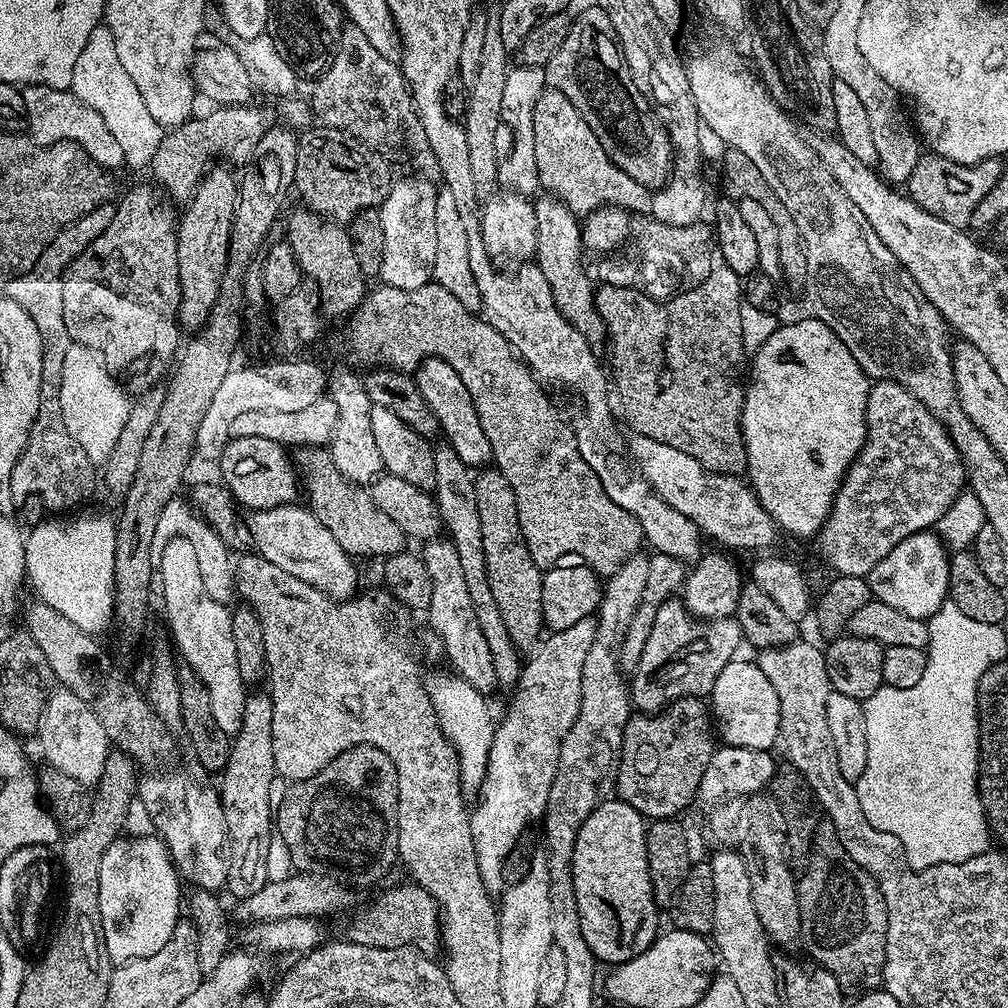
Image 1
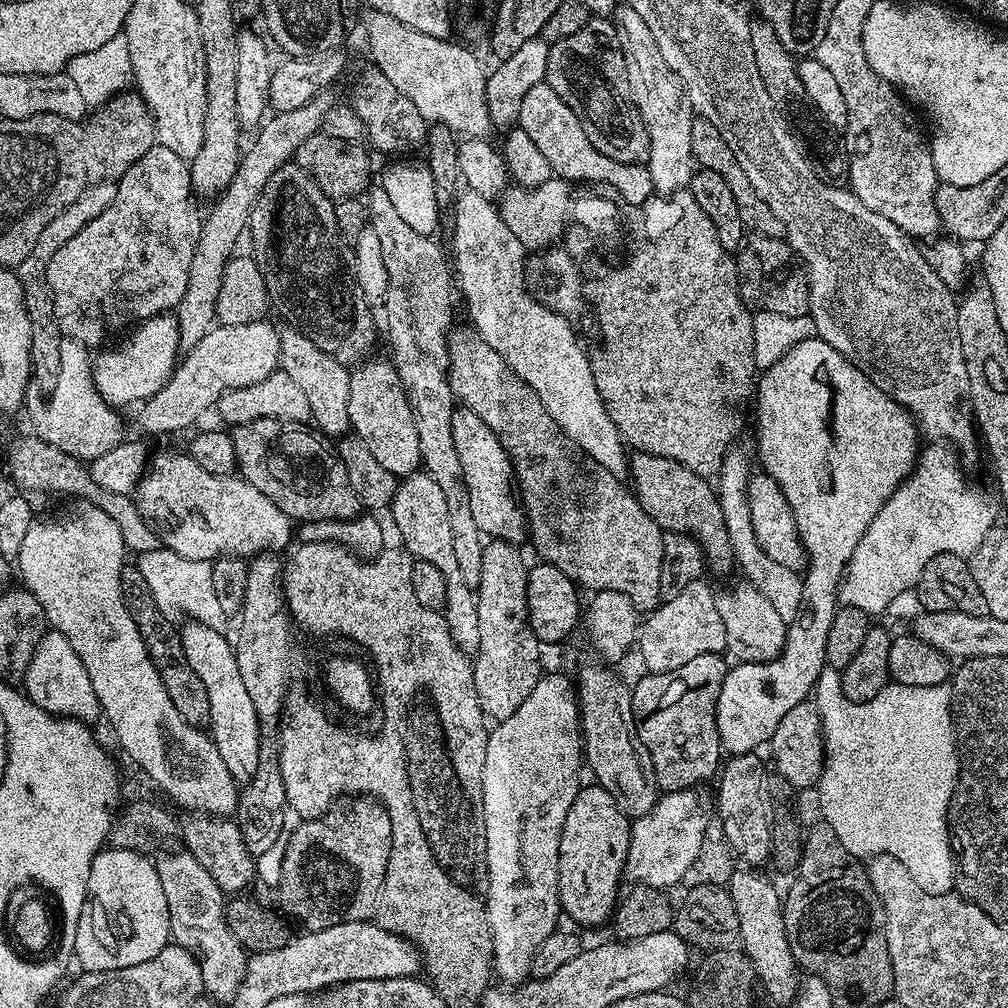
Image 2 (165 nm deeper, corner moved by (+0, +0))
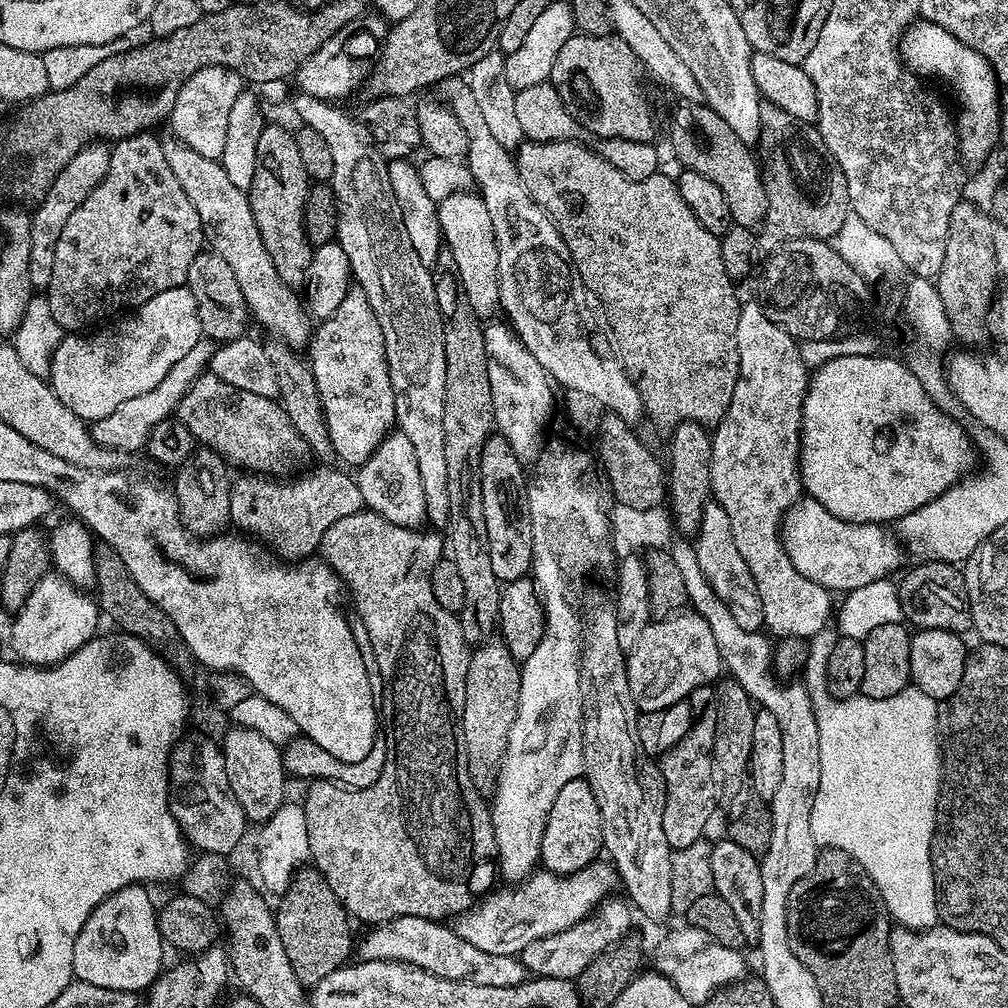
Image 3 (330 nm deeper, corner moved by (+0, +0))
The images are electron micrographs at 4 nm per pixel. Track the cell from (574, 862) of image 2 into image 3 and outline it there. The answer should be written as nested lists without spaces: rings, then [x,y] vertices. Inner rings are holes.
[[[583,778],[574,782],[566,782],[566,786],[562,786],[558,798],[554,798],[554,806],[550,806],[550,814],[546,818],[546,830],[542,830],[540,864],[555,876],[570,876],[591,864],[593,860],[601,855],[603,842],[602,814],[598,810],[594,790],[590,790],[588,781]]]

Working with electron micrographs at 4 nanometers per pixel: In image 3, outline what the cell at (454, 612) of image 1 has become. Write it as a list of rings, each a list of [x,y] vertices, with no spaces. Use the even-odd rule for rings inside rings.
[[[398,430],[389,432],[388,437],[376,448],[365,464],[359,465],[354,479],[362,490],[364,508],[376,512],[382,518],[398,526],[420,528],[425,523],[428,510],[426,493],[422,490],[422,474],[418,474],[418,458],[414,458],[414,445],[410,438]]]

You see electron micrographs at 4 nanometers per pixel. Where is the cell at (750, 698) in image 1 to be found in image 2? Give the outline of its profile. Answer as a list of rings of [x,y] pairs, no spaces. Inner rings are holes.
[[[819,338],[798,342],[798,346],[794,346],[786,354],[782,354],[782,358],[778,358],[778,362],[774,362],[774,366],[763,369],[754,388],[754,412],[755,408],[756,448],[760,451],[760,464],[764,467],[761,469],[763,475],[774,478],[774,482],[778,482],[778,486],[794,514],[794,522],[798,526],[798,538],[806,553],[806,567],[802,572],[802,602],[798,606],[798,614],[788,624],[786,642],[780,655],[775,660],[737,663],[735,666],[729,667],[726,678],[722,682],[722,690],[718,694],[716,703],[716,729],[720,735],[721,749],[732,756],[756,752],[763,744],[765,747],[771,741],[774,730],[778,730],[778,722],[782,722],[782,718],[786,718],[786,714],[790,714],[790,710],[794,710],[794,706],[803,704],[809,699],[810,693],[815,689],[816,679],[819,678],[826,666],[826,638],[830,635],[830,622],[834,622],[834,614],[838,607],[837,592],[845,568],[850,562],[851,555],[854,554],[855,547],[858,546],[859,539],[863,537],[875,515],[882,510],[883,504],[891,498],[896,488],[911,476],[918,455],[918,445],[916,446],[918,425],[912,419],[912,415],[898,402],[894,402],[894,398],[890,398],[882,390],[878,390],[878,386],[871,384],[862,374],[862,370],[854,367],[841,352],[834,350],[834,346],[830,346]]]

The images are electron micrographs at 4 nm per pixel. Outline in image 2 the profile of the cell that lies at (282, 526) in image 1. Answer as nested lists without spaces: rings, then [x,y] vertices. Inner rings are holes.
[[[164,452],[161,456],[153,455],[150,467],[140,477],[135,487],[134,499],[140,507],[144,519],[156,529],[163,547],[174,550],[174,554],[182,554],[182,558],[207,560],[212,562],[221,554],[229,557],[255,558],[261,554],[271,553],[272,548],[284,548],[292,540],[294,521],[266,498],[262,490],[244,479],[239,474],[219,476],[207,473],[198,466],[189,454],[180,452]]]

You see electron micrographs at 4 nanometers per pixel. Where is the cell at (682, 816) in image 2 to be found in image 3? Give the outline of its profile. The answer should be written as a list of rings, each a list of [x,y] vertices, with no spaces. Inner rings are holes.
[[[604,858],[593,860],[570,876],[537,870],[527,880],[483,897],[470,911],[455,917],[454,927],[470,946],[478,946],[478,950],[486,950],[486,954],[519,956],[530,942],[570,930],[570,926],[582,922],[582,918],[615,893],[612,891],[617,890],[620,883],[616,867]]]

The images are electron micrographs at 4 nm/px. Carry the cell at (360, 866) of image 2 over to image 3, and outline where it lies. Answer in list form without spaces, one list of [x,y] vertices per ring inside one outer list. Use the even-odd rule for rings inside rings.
[[[304,866],[299,869],[298,875],[293,879],[288,891],[283,893],[280,909],[275,909],[276,929],[282,938],[282,946],[286,946],[286,958],[290,960],[290,966],[294,968],[294,974],[300,983],[305,986],[315,986],[322,982],[328,974],[334,974],[334,970],[344,967],[349,963],[354,952],[354,940],[352,944],[353,921],[347,910],[340,904],[340,899],[330,890],[330,886],[324,880],[322,873],[315,867]]]

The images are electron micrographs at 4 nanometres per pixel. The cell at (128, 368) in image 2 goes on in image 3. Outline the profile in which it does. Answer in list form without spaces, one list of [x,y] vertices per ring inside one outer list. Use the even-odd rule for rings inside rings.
[[[187,286],[162,290],[162,294],[154,294],[154,298],[150,298],[150,302],[146,302],[141,308],[135,309],[133,316],[136,317],[133,320],[126,321],[121,326],[120,332],[100,332],[97,336],[84,336],[88,334],[65,335],[56,349],[52,351],[52,355],[47,361],[47,364],[49,364],[46,376],[51,383],[54,394],[58,394],[62,406],[66,406],[71,412],[78,414],[78,418],[82,418],[86,422],[95,422],[106,418],[106,414],[111,414],[112,411],[118,410],[118,406],[122,406],[122,402],[127,402],[129,398],[135,398],[138,394],[146,394],[146,390],[154,390],[154,386],[158,386],[158,382],[162,382],[166,378],[166,374],[170,374],[170,366],[174,366],[174,362],[179,362],[202,338],[200,323],[198,322],[198,302],[194,302],[194,294]]]

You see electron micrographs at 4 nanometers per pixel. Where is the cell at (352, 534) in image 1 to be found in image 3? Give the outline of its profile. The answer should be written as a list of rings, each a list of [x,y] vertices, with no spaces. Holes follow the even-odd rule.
[[[211,370],[192,383],[174,416],[190,430],[196,442],[215,451],[229,465],[245,464],[248,467],[245,469],[260,474],[291,477],[305,467],[304,455],[307,457],[310,452],[302,434],[294,430],[294,422],[290,422],[286,410],[273,397],[238,390],[238,386],[219,380]]]

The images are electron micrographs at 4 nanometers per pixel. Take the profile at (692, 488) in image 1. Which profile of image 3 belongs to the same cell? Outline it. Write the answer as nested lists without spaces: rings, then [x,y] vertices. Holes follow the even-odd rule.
[[[804,498],[784,513],[780,541],[790,562],[794,562],[794,570],[798,570],[802,578],[818,582],[818,586],[833,594],[847,594],[891,577],[891,572],[899,566],[901,541],[895,536],[896,541],[888,530],[879,524],[847,524],[834,518],[826,506]]]

